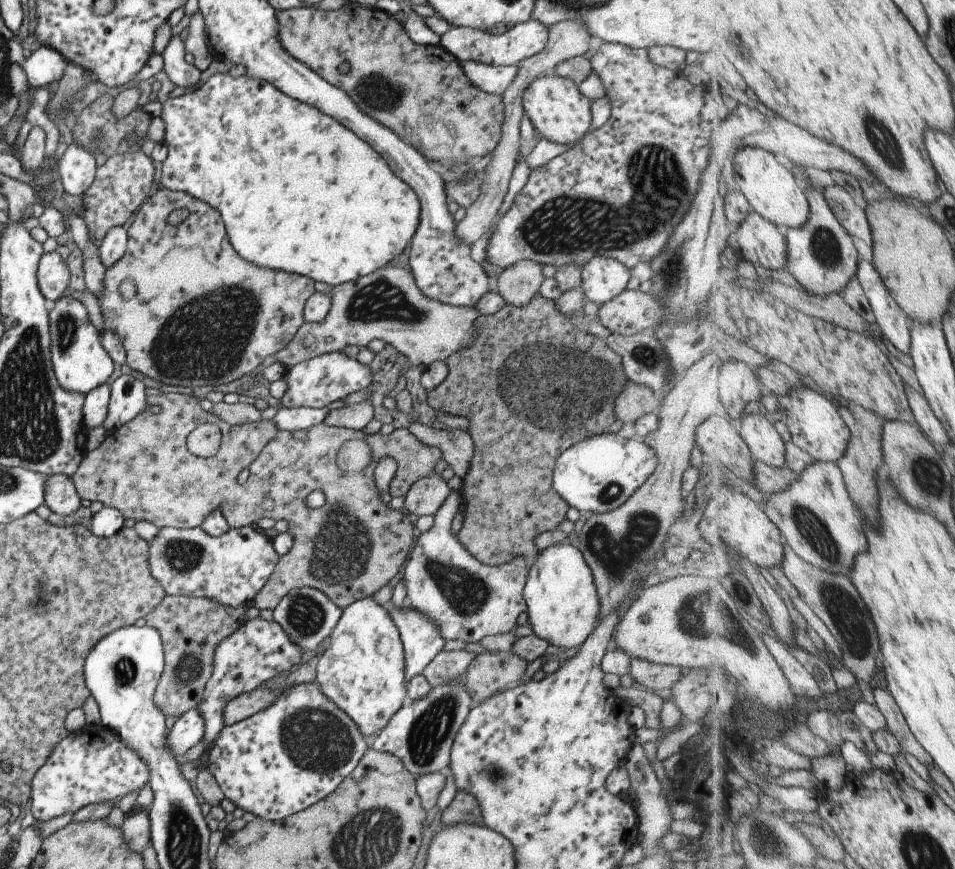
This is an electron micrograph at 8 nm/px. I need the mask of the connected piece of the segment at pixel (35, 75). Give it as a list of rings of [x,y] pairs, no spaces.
[[[41,47],[31,53],[31,56],[23,60],[21,69],[25,73],[28,86],[33,88],[49,85],[58,81],[62,76],[65,60],[50,47]]]

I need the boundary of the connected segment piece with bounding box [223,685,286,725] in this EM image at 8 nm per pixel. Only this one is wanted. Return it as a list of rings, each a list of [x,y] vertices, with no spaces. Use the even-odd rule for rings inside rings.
[[[283,685],[281,687],[280,690],[257,688],[257,690],[239,694],[223,710],[224,725],[250,718],[253,714],[268,708],[277,698],[280,698],[280,695],[284,694],[286,687]]]

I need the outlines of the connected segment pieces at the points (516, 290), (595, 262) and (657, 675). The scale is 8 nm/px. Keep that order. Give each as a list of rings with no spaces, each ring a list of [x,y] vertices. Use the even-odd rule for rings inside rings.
[[[517,261],[499,274],[494,281],[494,290],[505,304],[524,308],[530,299],[538,294],[543,283],[541,270],[538,263]]]
[[[591,258],[580,270],[579,288],[588,302],[600,306],[621,295],[627,288],[631,270],[611,258]]]
[[[630,657],[628,665],[633,681],[651,692],[672,689],[683,673],[679,667],[654,664],[638,657]]]

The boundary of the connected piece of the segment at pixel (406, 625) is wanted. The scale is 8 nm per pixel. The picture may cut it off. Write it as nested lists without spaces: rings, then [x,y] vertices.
[[[390,602],[383,604],[391,616],[397,631],[399,632],[404,651],[404,685],[409,683],[415,676],[422,675],[423,670],[429,665],[429,662],[441,651],[445,640],[439,635],[438,627],[424,615],[410,610],[407,606],[401,611],[392,608]]]

